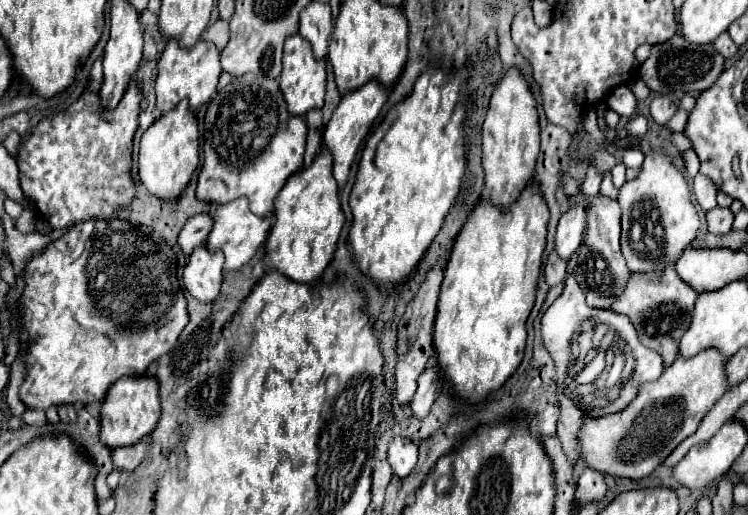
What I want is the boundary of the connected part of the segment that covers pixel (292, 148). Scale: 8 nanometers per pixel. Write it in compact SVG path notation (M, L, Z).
M258 75L234 77L208 103L204 121L204 163L196 189L198 199L228 203L244 195L250 199L252 213L270 217L274 199L286 179L302 167L306 133L306 119L288 113L278 81Z

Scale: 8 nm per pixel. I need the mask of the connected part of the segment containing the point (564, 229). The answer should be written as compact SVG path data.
M572 205L566 213L562 213L556 229L556 253L562 259L570 259L570 255L578 249L586 223L586 209L582 205Z

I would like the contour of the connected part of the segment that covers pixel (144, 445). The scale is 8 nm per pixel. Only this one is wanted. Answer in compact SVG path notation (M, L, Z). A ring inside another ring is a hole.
M144 439L144 441L138 441L136 445L130 445L130 447L120 447L120 449L114 449L112 451L112 459L114 459L114 467L122 469L122 471L134 471L142 459L146 457L150 449L150 441Z

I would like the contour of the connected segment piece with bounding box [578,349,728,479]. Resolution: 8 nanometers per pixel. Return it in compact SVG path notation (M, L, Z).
M704 349L690 359L676 359L654 383L640 387L638 397L620 413L586 419L578 441L588 467L614 477L648 477L668 453L672 453L688 435L692 435L702 417L728 391L724 383L724 365L728 359L716 349Z

